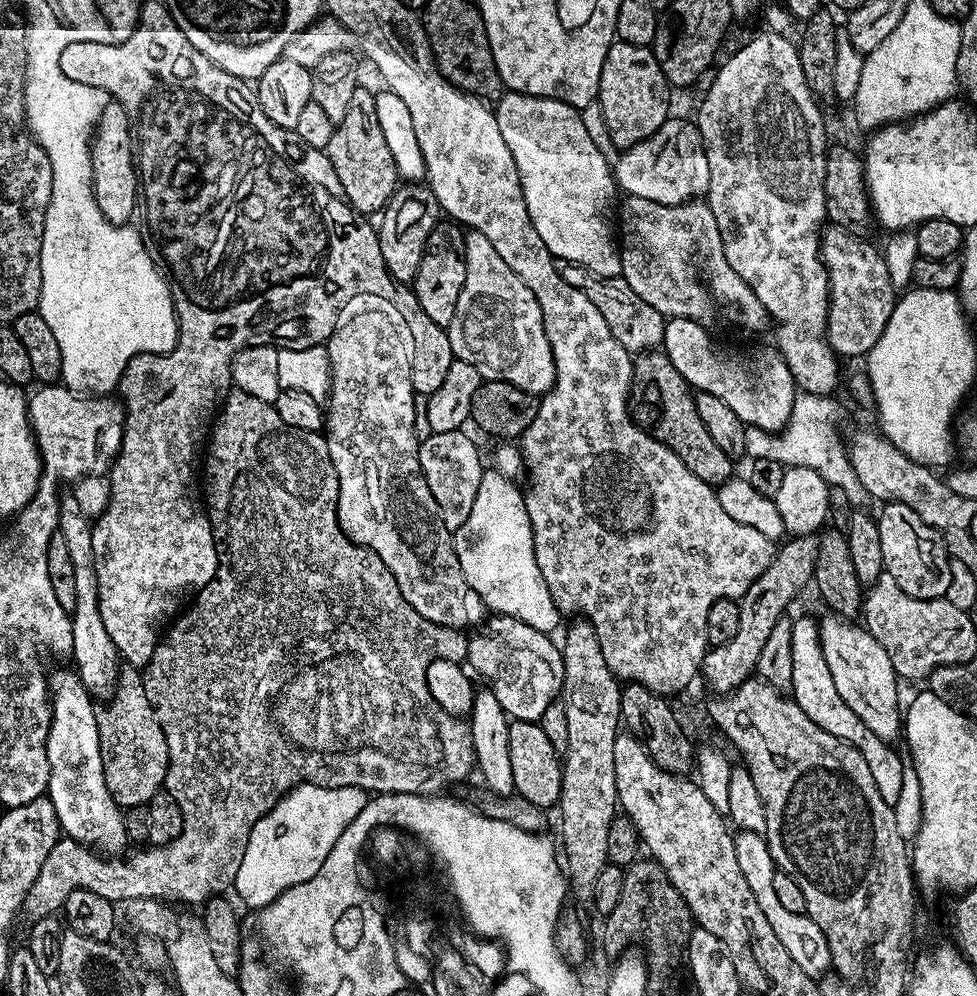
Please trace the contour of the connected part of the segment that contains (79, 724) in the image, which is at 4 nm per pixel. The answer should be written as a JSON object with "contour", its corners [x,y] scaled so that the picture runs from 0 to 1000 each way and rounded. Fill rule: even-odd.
{"contour":[[[71,670],[52,676],[51,695],[53,724],[47,745],[51,785],[47,798],[59,817],[61,834],[69,842],[91,848],[103,856],[126,856],[133,844],[127,828],[127,815],[119,808],[108,789],[98,728],[100,715],[97,710],[94,712],[95,700],[84,689],[81,677]]]}

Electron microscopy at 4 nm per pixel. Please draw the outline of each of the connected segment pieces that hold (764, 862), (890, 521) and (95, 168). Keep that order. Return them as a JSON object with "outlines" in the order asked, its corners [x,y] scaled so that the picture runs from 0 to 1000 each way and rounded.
{"outlines":[[[[754,834],[751,839],[751,858],[755,861],[755,869],[759,872],[759,882],[764,882],[768,894],[772,894],[772,902],[776,902],[776,910],[780,910],[780,918],[784,918],[784,926],[796,938],[796,946],[805,950],[809,962],[821,970],[821,974],[832,982],[838,982],[852,972],[850,950],[845,946],[845,938],[837,934],[837,926],[833,926],[825,918],[814,920],[809,914],[800,911],[792,899],[792,878],[796,873],[795,867],[790,864],[786,852],[786,844],[776,835]]],[[[912,504],[906,505],[899,514],[897,527],[903,540],[903,560],[905,573],[927,592],[929,598],[945,602],[960,602],[968,596],[968,588],[972,588],[972,564],[970,550],[965,540],[958,535],[931,508],[923,508]]],[[[112,102],[104,110],[102,121],[94,138],[94,190],[98,206],[115,225],[130,226],[135,212],[141,209],[141,174],[137,164],[135,128],[131,126],[129,110],[118,102]]]]}

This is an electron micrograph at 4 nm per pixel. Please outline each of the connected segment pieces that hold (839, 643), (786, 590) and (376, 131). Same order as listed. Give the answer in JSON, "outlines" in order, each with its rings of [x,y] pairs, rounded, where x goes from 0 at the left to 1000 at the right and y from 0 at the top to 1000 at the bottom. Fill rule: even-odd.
{"outlines":[[[[843,616],[843,619],[838,619],[837,626],[841,657],[845,661],[845,669],[850,669],[850,681],[854,681],[858,697],[862,697],[862,705],[866,705],[866,709],[870,709],[870,713],[874,713],[874,717],[878,717],[881,725],[899,741],[913,745],[913,742],[916,739],[920,740],[923,735],[923,703],[921,707],[921,695],[917,692],[919,680],[911,665],[911,657],[903,653],[901,646],[888,636],[887,631],[871,621],[855,616]]],[[[834,537],[811,538],[795,549],[794,558],[788,564],[788,568],[784,568],[782,575],[770,585],[768,592],[764,592],[764,596],[755,603],[756,628],[751,641],[747,641],[747,645],[742,647],[726,650],[721,657],[719,683],[721,679],[722,685],[727,690],[734,691],[732,693],[734,696],[744,696],[757,688],[760,683],[771,682],[776,669],[776,660],[780,658],[792,629],[803,621],[806,614],[802,613],[818,596],[819,586],[825,585],[826,582],[828,585],[834,579],[836,560],[837,541]]],[[[366,86],[362,90],[354,118],[341,128],[334,152],[342,167],[342,175],[346,175],[346,183],[361,211],[369,215],[392,211],[405,193],[407,178],[399,147],[395,147],[391,127],[387,127],[387,106],[382,89]]]]}

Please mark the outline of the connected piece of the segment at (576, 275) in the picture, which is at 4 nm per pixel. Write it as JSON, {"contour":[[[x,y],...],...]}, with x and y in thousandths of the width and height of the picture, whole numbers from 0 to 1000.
{"contour":[[[572,260],[569,261],[569,270],[579,283],[583,283],[583,287],[596,291],[596,295],[600,295],[600,299],[604,299],[604,303],[612,307],[612,315],[616,315],[616,319],[620,319],[624,327],[624,335],[628,335],[628,339],[637,343],[640,351],[654,355],[675,350],[679,346],[682,340],[682,334],[680,334],[682,318],[673,311],[669,311],[669,307],[657,303],[657,299],[653,299],[653,295],[649,295],[649,291],[645,291],[643,284],[636,278],[618,280],[596,266]]]}

